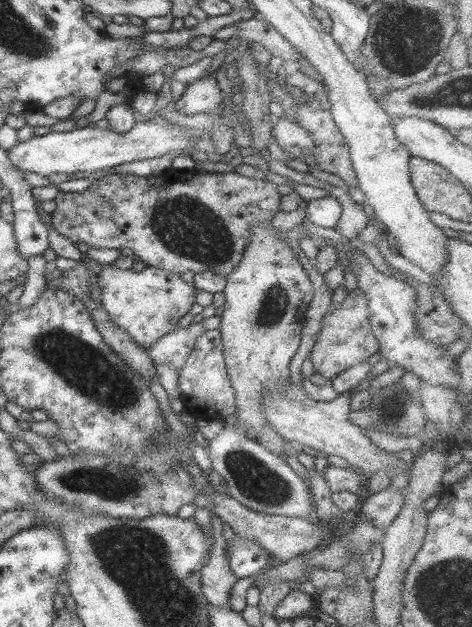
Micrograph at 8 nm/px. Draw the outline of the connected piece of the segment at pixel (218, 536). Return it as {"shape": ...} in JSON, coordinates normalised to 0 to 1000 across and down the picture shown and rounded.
{"shape":[[[453,818],[445,820],[447,850],[453,866],[445,892],[422,911],[426,944],[439,962],[458,968],[483,968],[483,947],[502,927],[477,893],[479,863],[470,856],[470,833]]]}

